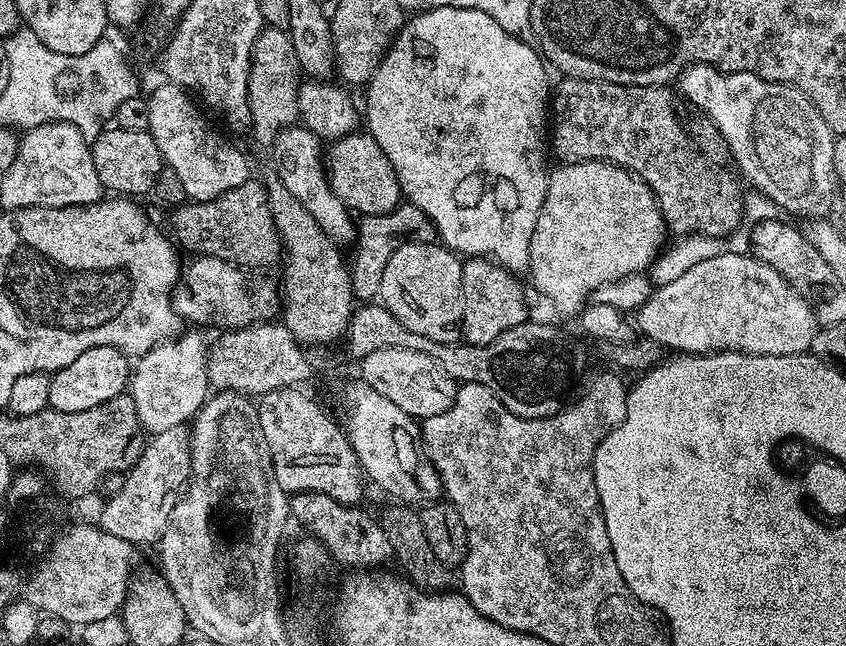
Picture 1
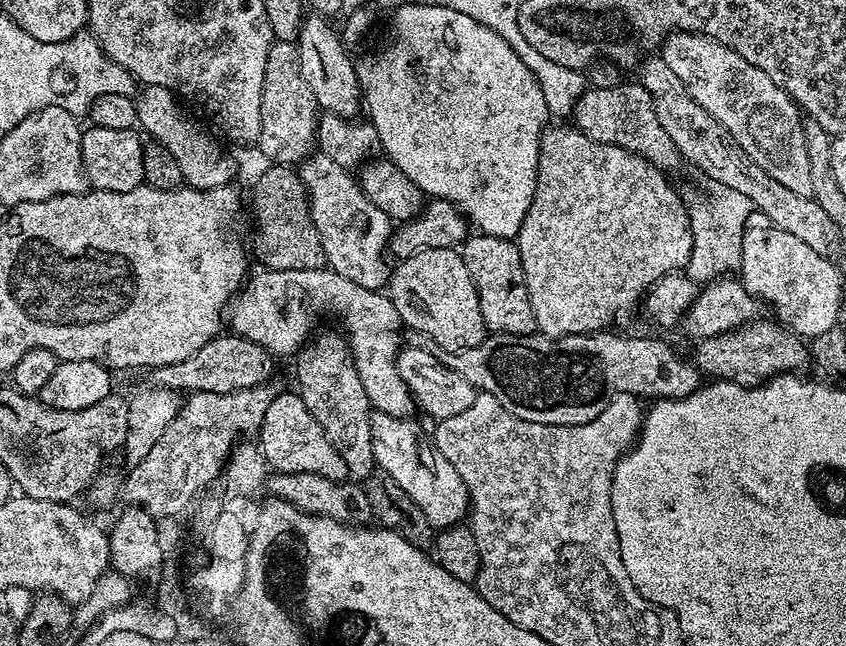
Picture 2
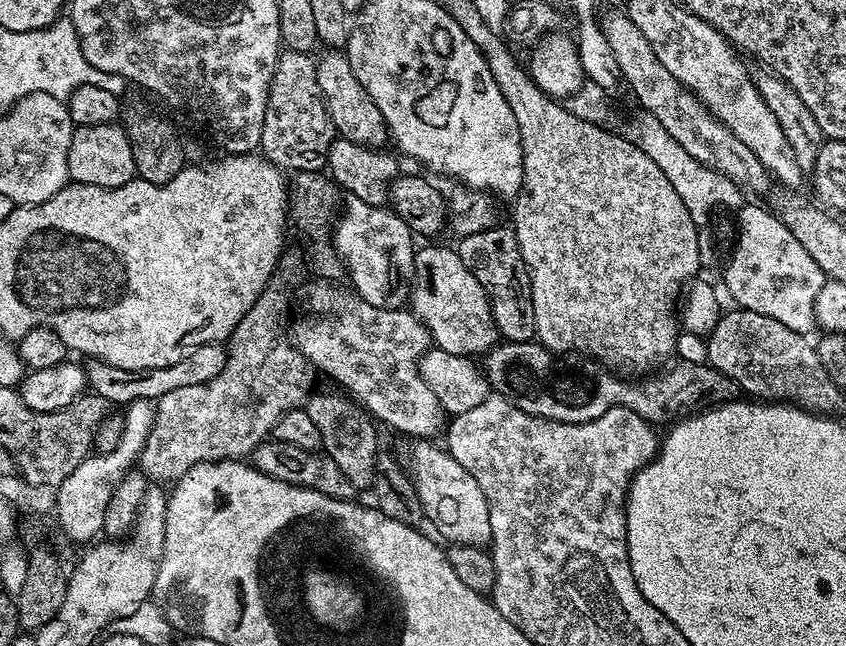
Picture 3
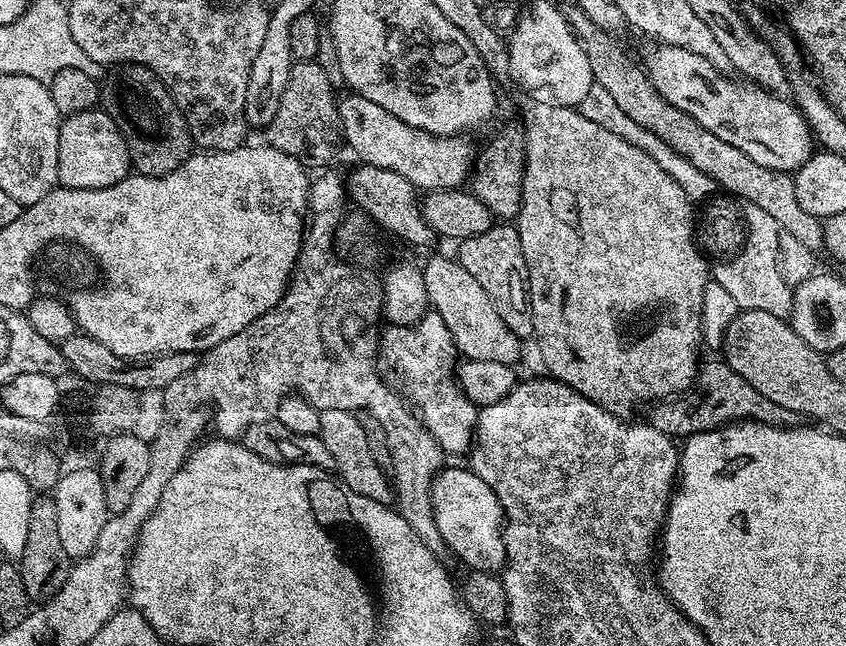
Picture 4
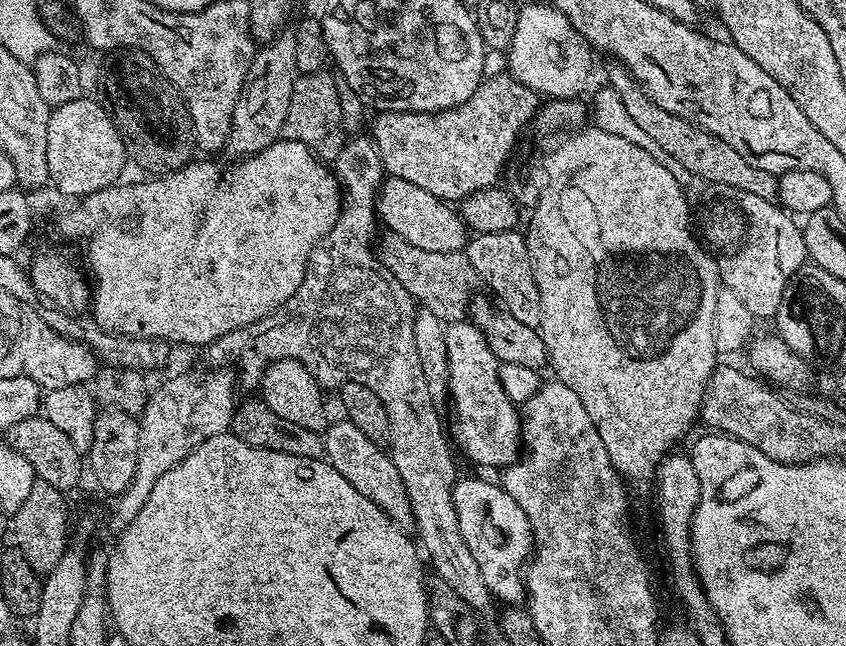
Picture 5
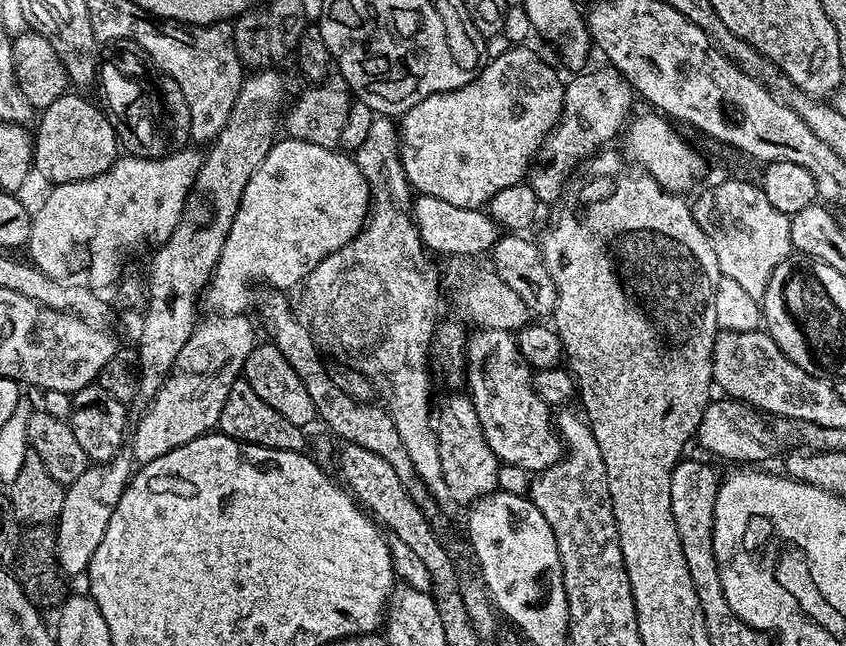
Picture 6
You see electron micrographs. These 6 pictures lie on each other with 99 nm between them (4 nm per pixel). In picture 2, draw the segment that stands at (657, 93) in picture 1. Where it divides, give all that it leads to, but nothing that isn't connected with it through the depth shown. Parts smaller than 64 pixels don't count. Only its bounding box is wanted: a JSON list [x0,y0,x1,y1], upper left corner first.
[575,82,682,170]

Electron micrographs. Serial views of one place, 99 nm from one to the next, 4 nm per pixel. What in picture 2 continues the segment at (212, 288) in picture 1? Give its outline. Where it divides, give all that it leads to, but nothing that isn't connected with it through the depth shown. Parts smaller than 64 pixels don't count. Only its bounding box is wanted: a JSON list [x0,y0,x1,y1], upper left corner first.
[228,267,415,419]

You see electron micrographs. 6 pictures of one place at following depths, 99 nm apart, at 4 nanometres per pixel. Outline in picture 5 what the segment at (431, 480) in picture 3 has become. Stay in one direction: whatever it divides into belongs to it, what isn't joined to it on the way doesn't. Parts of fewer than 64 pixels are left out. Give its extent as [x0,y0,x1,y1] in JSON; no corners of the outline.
[452,479,534,605]

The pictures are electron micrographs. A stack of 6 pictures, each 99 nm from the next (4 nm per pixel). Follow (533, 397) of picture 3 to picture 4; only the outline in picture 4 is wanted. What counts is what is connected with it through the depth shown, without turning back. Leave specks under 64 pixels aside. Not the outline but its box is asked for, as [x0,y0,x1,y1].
[646,359,798,438]

